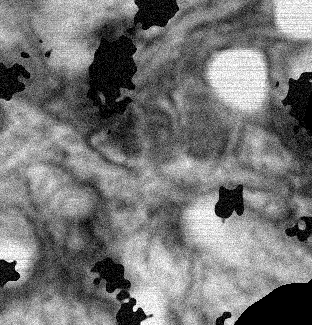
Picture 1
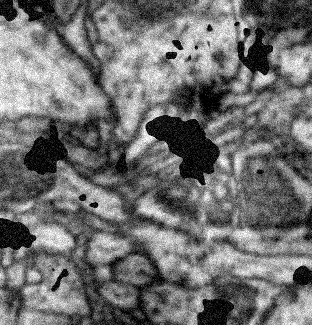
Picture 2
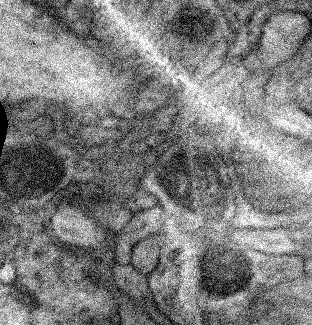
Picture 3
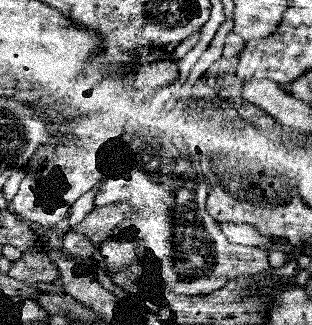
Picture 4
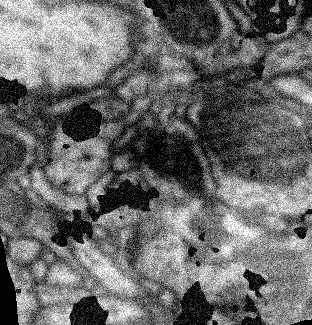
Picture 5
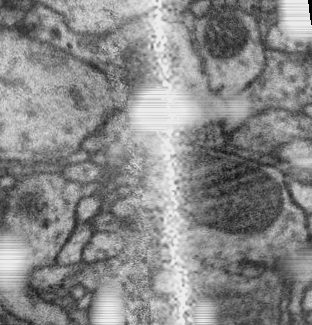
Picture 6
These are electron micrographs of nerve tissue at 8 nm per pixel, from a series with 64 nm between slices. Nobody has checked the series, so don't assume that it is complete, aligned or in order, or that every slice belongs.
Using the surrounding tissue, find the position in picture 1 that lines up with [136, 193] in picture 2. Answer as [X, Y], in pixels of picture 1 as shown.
[87, 129]

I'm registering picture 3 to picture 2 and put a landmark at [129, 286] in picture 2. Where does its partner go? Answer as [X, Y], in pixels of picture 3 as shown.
[143, 274]

